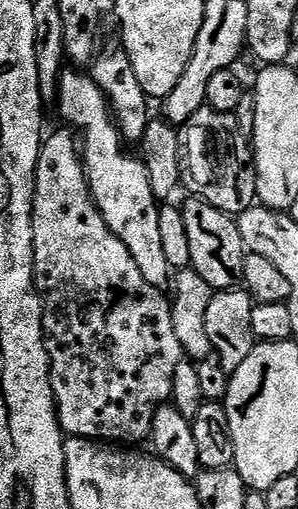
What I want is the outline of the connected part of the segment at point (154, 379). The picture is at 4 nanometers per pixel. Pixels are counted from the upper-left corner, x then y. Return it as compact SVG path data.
M62 128L52 137L50 134L39 150L31 212L34 292L43 301L43 342L51 360L59 426L67 437L89 437L100 443L146 442L151 436L153 415L171 401L173 375L185 357L173 331L171 301L164 290L147 282L141 267L129 255L129 247L109 231L91 198L80 142L70 128Z

